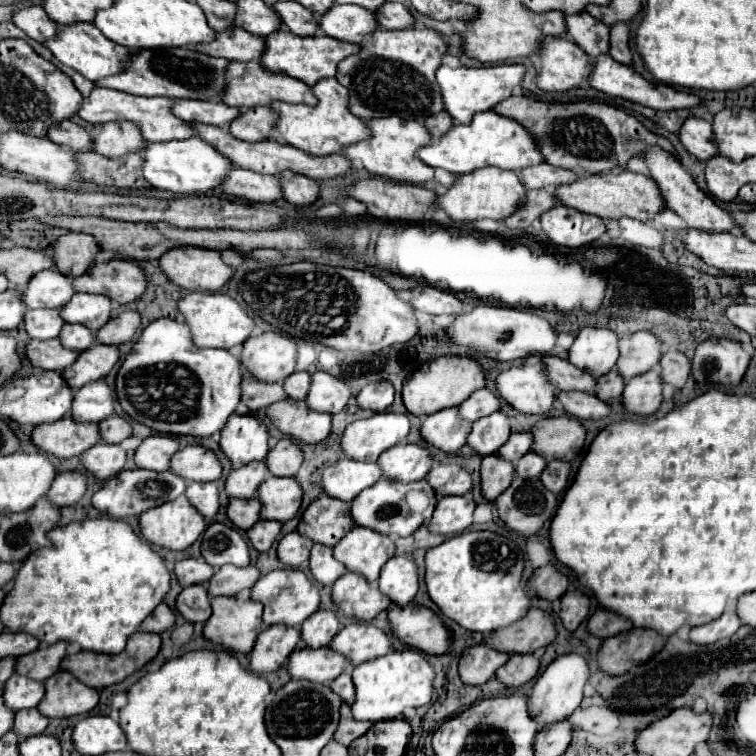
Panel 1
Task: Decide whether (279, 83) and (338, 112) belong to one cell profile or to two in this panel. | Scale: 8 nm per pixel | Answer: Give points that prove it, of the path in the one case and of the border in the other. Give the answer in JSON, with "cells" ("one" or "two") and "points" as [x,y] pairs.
{"cells":"two","points":[[271,107],[271,103],[277,101],[287,103],[306,103],[307,105],[315,106],[316,99],[314,93],[311,91],[311,87]]}

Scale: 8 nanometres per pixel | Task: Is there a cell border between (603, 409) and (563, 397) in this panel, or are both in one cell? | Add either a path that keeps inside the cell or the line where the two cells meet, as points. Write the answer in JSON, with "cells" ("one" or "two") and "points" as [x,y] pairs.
{"cells":"one","points":[[579,408]]}

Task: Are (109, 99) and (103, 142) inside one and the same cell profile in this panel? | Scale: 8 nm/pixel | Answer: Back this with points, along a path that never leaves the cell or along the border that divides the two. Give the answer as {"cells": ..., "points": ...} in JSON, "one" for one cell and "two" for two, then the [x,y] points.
{"cells":"two","points":[[94,126],[115,121],[134,122],[135,125],[139,126],[142,136],[147,140],[147,143]]}

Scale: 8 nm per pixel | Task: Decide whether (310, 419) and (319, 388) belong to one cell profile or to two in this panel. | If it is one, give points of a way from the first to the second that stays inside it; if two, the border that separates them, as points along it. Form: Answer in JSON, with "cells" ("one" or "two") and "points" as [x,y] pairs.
{"cells":"two","points":[[305,401],[311,409],[332,415]]}

